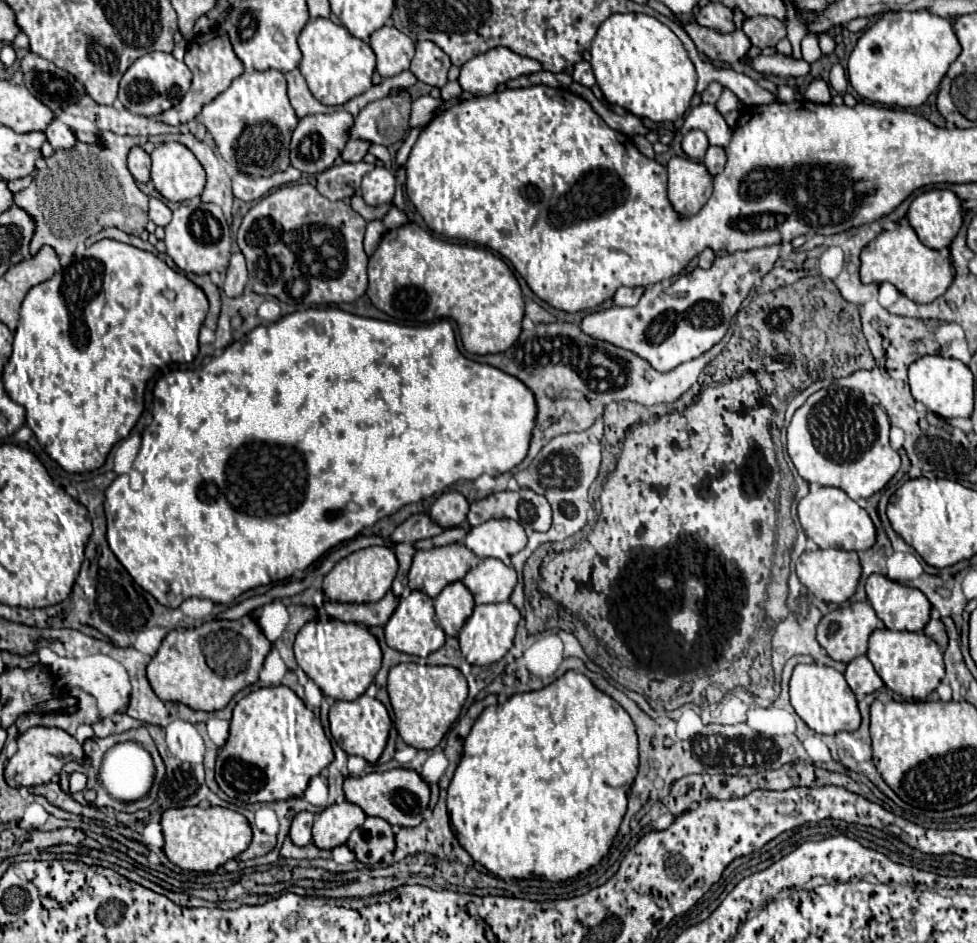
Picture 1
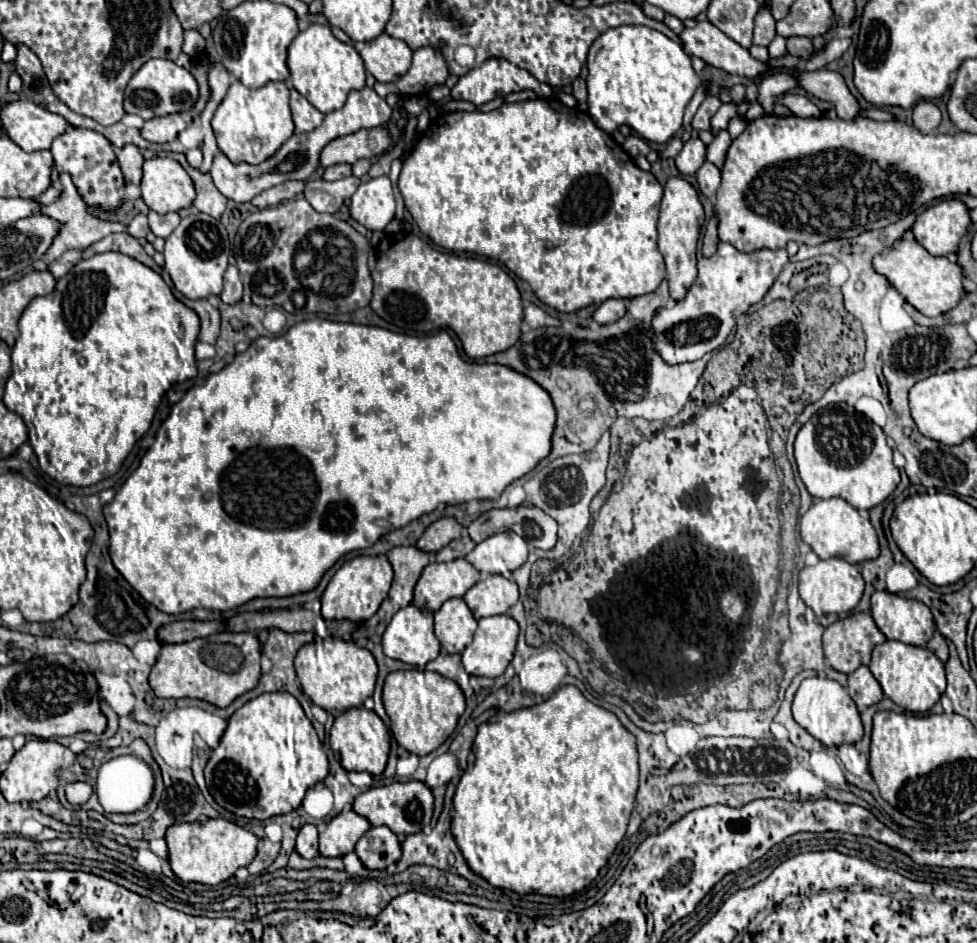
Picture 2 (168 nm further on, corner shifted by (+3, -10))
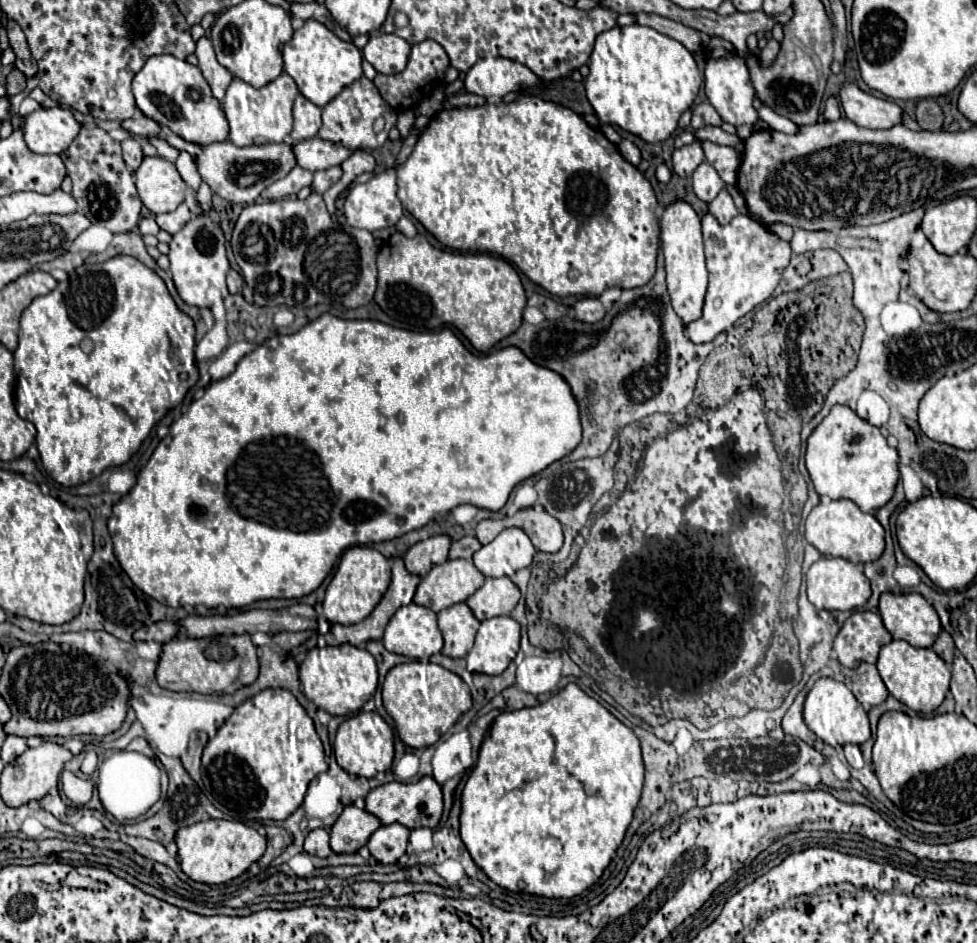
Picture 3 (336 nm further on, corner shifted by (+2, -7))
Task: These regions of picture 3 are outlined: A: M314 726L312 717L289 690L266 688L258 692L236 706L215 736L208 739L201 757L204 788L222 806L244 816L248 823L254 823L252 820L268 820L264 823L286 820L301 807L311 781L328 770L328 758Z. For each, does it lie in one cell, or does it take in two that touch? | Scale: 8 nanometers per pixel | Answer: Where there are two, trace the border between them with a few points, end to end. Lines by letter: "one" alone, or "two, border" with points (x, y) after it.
A: one

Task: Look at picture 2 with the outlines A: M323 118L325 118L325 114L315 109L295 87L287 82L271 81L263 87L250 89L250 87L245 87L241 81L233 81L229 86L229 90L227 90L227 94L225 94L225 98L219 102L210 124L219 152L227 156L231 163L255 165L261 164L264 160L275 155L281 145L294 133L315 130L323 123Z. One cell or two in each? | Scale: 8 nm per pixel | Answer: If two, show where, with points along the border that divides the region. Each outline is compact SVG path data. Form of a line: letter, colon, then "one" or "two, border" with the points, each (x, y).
A: two, border (289, 85), (289, 110), (294, 132)

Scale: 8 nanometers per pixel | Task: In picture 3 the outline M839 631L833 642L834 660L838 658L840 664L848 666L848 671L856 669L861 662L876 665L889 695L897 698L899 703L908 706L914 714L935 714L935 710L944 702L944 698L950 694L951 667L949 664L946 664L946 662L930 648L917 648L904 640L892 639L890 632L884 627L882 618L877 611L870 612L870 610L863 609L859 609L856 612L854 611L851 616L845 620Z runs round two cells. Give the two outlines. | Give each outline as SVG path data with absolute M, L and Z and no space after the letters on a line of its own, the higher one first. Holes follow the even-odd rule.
M854 611L839 631L833 642L833 658L848 666L848 671L861 662L876 665L880 649L893 640L877 611Z
M893 639L880 649L876 667L889 695L908 706L914 714L935 714L950 694L951 667L930 648L917 648L904 640Z

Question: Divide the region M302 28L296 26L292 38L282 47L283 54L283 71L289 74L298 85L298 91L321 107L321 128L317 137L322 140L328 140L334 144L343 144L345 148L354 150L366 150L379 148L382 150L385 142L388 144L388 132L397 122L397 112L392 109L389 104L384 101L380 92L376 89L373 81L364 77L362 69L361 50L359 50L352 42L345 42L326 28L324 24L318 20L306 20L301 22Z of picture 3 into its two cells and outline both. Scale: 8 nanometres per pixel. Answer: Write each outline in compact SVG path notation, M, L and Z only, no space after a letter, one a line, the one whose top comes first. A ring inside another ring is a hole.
M318 20L301 22L302 28L296 26L292 38L282 47L283 71L289 74L298 85L298 91L316 104L324 107L330 100L363 74L361 50L352 42L345 42L326 28Z
M363 75L330 100L326 106L321 107L321 128L317 137L328 140L334 144L343 144L345 148L366 150L379 148L382 150L385 142L388 144L388 132L397 122L397 112L384 101L373 81Z

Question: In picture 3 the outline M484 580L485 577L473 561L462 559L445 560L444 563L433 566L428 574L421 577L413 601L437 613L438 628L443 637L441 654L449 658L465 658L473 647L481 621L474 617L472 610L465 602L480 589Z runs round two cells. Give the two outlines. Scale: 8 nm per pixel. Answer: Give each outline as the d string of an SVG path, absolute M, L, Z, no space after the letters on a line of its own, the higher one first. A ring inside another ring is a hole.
M445 560L421 577L414 603L441 612L453 604L465 603L484 584L485 577L473 561Z
M459 603L437 612L437 623L443 637L441 654L465 658L474 645L481 621L474 617L467 604Z

